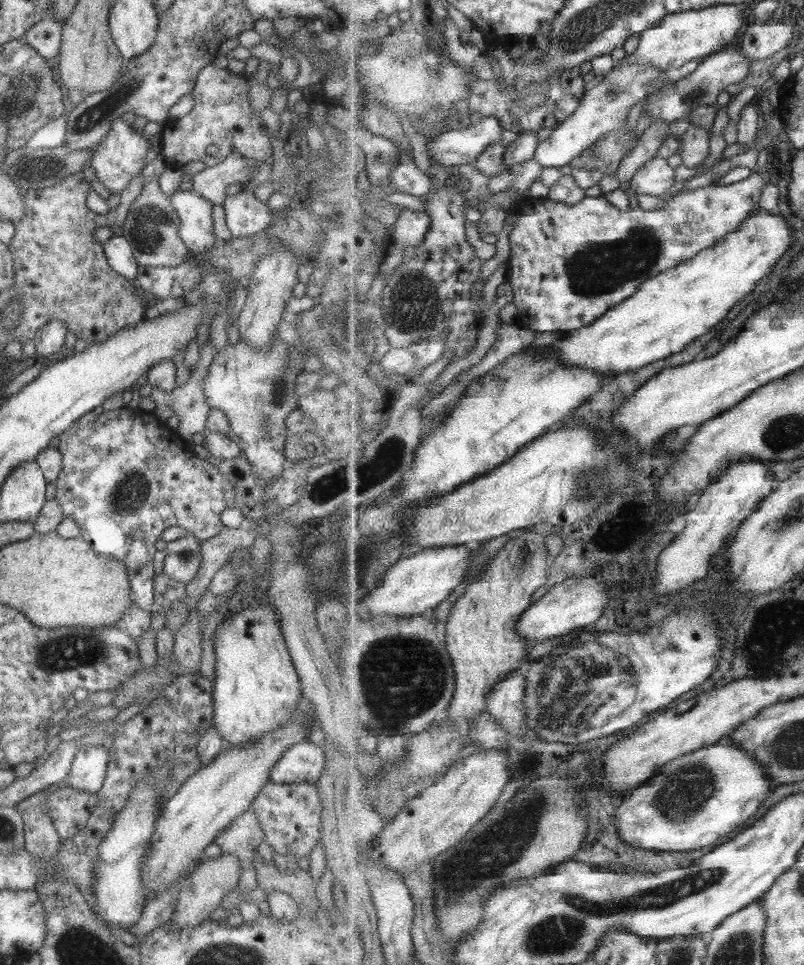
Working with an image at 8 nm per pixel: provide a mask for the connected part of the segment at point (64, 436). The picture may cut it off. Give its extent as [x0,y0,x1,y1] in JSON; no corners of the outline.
[54,406,235,612]

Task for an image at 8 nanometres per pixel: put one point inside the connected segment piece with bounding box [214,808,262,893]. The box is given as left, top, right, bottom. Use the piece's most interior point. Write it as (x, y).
(241, 836)

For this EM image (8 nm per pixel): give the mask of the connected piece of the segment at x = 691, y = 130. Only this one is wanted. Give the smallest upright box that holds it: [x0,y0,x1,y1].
[678,124,710,168]

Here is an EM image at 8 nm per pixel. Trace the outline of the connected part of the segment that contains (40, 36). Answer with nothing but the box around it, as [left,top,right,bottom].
[22,17,61,59]

